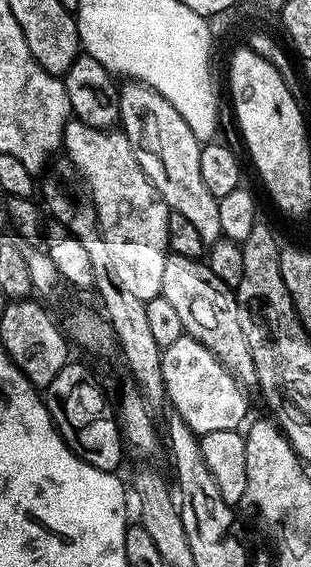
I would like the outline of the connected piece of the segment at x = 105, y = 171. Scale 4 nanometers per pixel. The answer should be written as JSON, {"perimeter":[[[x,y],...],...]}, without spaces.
{"perimeter":[[[76,118],[70,119],[65,125],[63,152],[77,167],[77,173],[89,190],[103,242],[107,242],[107,250],[111,250],[111,258],[115,258],[123,282],[131,286],[140,300],[161,295],[163,262],[167,262],[171,254],[167,238],[170,210],[143,174],[139,162],[135,162],[131,142],[127,142],[124,131],[96,128]]]}

